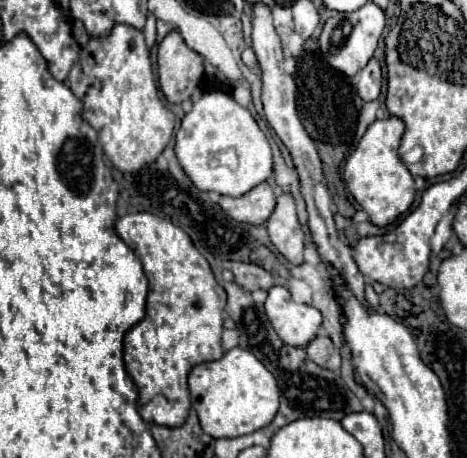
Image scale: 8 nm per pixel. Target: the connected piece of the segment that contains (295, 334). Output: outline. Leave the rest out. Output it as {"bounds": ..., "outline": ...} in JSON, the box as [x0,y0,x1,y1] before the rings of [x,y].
{"bounds":[265,287,321,347],"outline":[[[271,287],[265,301],[265,313],[285,345],[307,347],[321,327],[319,309],[295,303],[285,287]]]}

